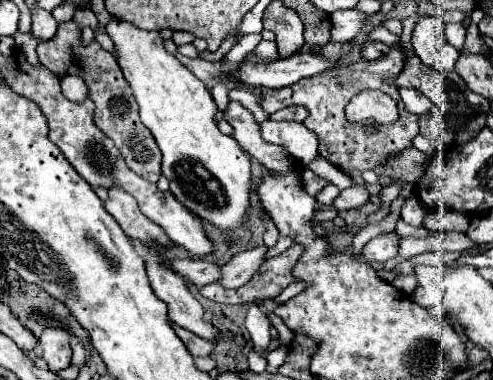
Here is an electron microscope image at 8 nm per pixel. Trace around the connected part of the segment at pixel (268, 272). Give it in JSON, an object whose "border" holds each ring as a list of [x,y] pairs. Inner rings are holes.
{"border":[[[292,245],[282,255],[274,259],[266,259],[246,285],[238,289],[224,289],[218,283],[208,283],[200,287],[200,293],[206,299],[218,301],[218,303],[230,303],[230,305],[248,305],[254,301],[274,299],[294,281],[292,267],[300,259],[300,255],[302,255],[302,247]]]}

